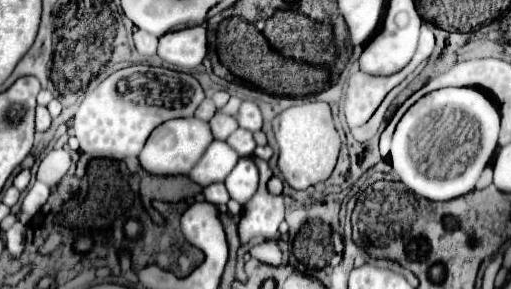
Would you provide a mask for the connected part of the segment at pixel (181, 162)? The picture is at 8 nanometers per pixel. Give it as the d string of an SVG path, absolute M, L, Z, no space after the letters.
M188 117L188 119L172 119L164 125L156 127L148 137L144 151L140 153L140 165L154 175L188 175L188 171L198 163L204 149L212 143L212 133L208 123Z

